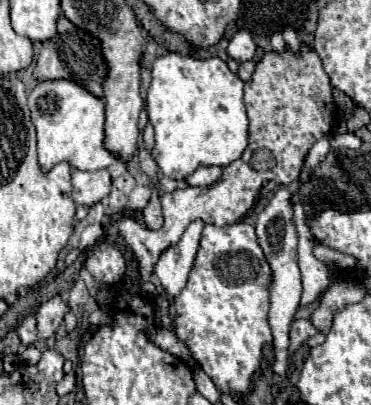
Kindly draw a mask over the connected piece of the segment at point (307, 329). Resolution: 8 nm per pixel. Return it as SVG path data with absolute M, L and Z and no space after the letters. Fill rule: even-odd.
M296 319L292 323L292 333L290 333L290 353L294 353L308 337L312 337L316 331L316 327L310 323L310 319Z

